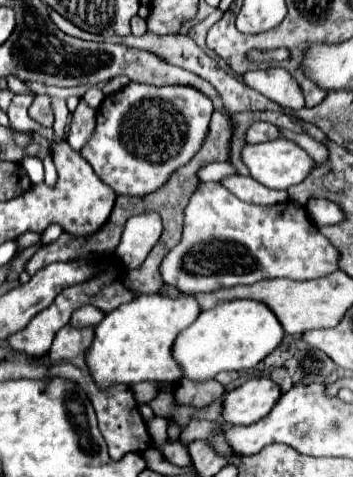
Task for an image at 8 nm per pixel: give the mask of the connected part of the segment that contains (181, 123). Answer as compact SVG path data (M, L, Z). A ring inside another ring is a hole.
M131 83L125 89L105 97L97 111L97 129L95 137L81 149L83 159L93 167L95 175L109 185L117 195L135 195L143 197L155 189L159 189L167 177L185 165L203 143L207 135L207 125L213 115L213 103L207 95L191 89L187 85L167 85L167 87L153 87L143 83Z

